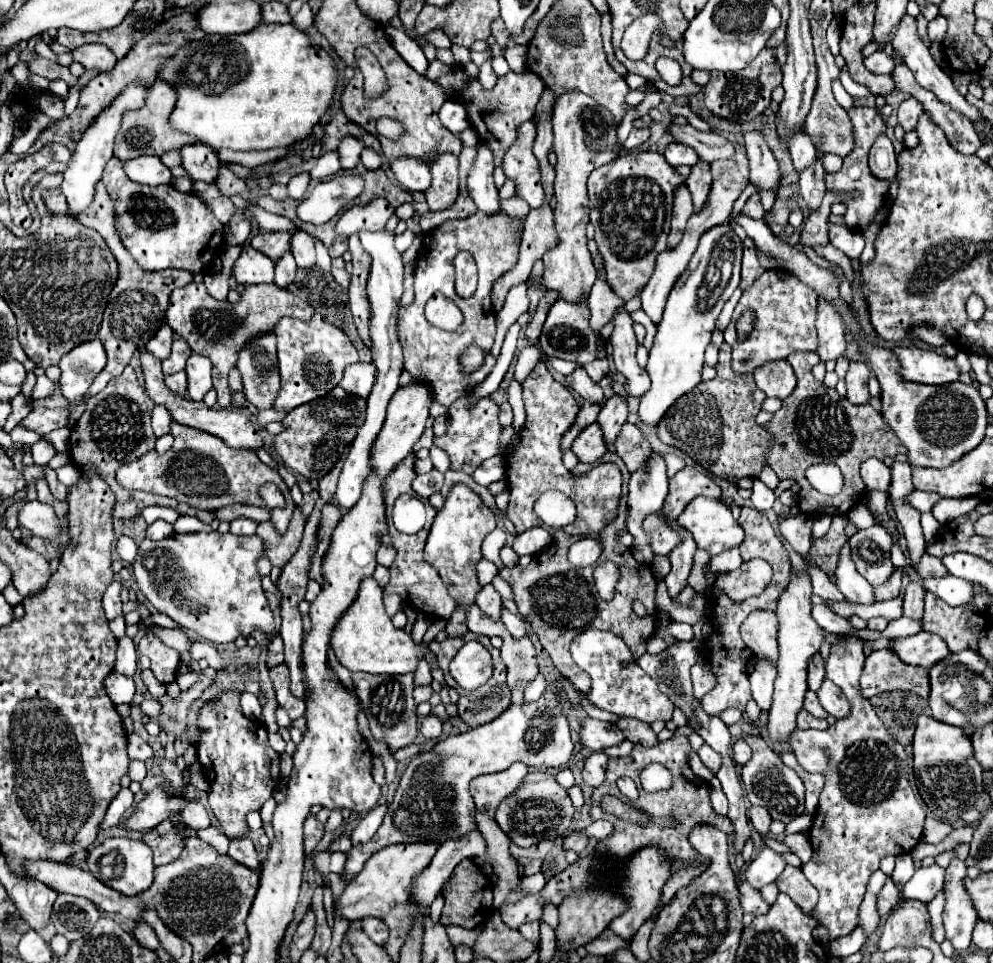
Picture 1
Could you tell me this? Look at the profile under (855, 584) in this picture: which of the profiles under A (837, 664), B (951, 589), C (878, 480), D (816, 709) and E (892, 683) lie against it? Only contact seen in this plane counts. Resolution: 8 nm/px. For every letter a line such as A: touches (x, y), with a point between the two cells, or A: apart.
A: apart
B: apart
C: apart
D: apart
E: apart

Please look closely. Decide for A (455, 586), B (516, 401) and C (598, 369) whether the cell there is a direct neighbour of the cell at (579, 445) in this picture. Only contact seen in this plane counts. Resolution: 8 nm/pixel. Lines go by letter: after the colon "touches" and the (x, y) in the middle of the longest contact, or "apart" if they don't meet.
A: apart
B: apart
C: apart

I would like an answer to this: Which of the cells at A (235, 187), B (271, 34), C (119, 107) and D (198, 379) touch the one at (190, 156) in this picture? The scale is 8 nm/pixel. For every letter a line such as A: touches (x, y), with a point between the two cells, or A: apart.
A: touches (217, 174)
B: touches (208, 145)
C: apart
D: apart

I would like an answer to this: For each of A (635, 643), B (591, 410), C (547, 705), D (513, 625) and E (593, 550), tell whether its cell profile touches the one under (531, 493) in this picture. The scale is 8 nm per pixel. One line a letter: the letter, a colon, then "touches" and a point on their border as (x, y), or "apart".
A: touches (620, 494)
B: touches (571, 427)
C: apart
D: apart
E: touches (587, 535)

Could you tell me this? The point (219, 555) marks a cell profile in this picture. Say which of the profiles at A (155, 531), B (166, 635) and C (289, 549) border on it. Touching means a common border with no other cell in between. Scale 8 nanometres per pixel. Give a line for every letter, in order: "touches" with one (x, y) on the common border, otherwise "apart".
A: touches (159, 539)
B: touches (185, 630)
C: touches (262, 543)

